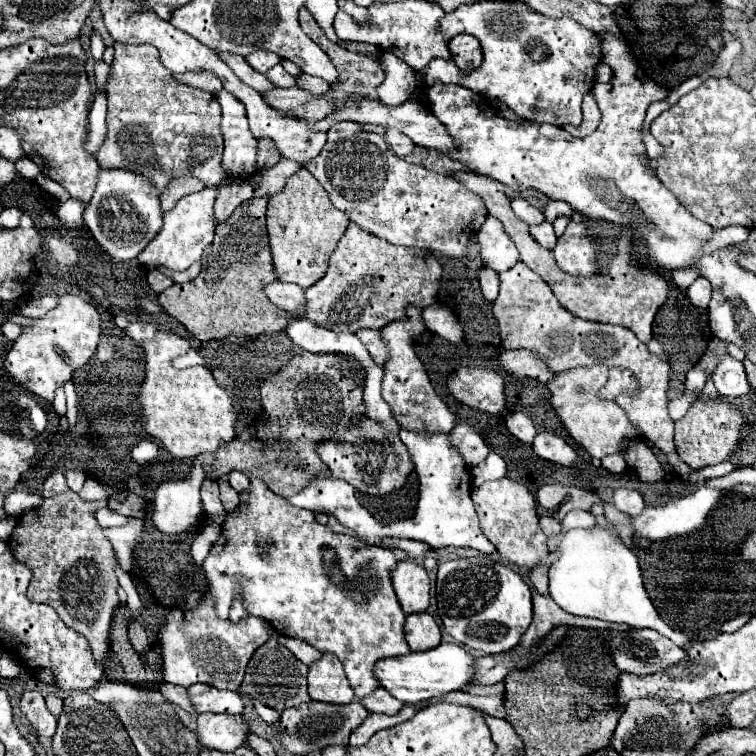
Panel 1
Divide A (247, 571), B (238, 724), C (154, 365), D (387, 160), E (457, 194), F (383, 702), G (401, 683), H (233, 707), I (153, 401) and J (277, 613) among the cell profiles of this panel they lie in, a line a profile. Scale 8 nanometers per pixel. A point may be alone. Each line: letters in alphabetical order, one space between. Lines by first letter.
A J
B
C I
D E
F
G
H

